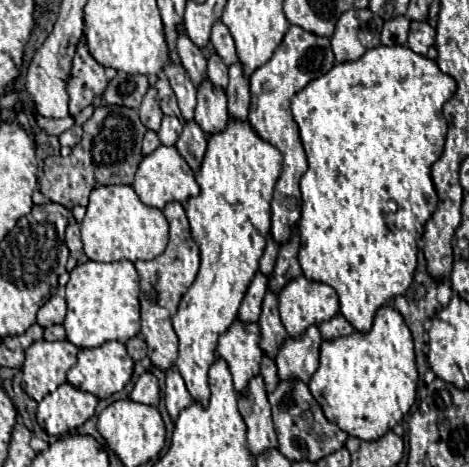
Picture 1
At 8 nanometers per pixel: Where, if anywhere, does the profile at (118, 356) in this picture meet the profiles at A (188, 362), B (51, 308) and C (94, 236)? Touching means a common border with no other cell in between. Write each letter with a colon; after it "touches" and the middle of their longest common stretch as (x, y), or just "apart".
A: apart
B: apart
C: apart

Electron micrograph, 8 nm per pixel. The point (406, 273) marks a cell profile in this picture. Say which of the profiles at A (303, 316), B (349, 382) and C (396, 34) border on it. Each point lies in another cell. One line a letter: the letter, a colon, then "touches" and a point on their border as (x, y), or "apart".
A: touches (328, 285)
B: touches (373, 319)
C: touches (393, 45)

